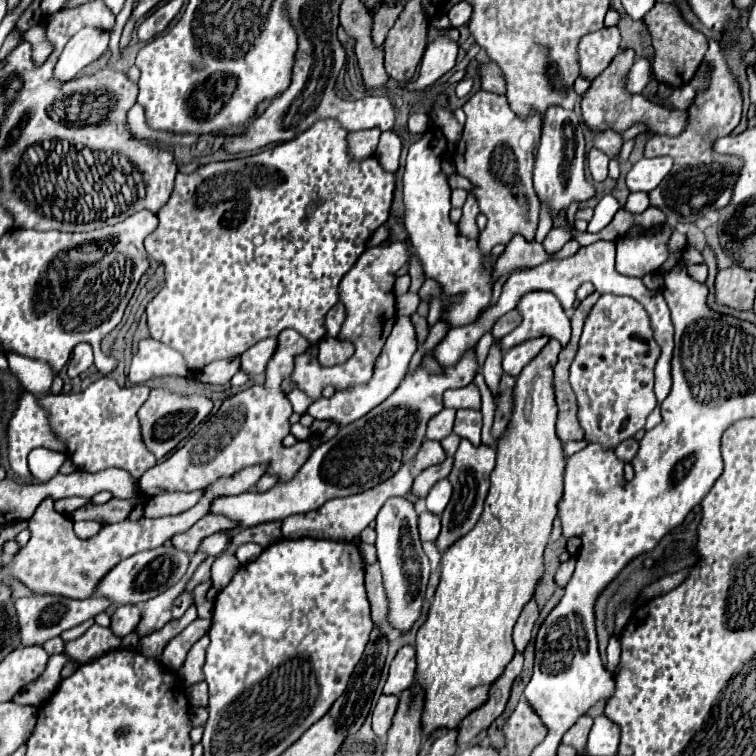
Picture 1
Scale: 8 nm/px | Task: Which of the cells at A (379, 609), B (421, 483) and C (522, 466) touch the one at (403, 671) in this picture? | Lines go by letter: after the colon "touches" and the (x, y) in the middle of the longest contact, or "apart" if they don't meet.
A: apart
B: apart
C: touches (416, 666)

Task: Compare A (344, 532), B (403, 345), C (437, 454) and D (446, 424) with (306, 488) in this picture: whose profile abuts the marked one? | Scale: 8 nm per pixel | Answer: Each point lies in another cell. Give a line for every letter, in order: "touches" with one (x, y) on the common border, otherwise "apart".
A: touches (349, 495)
B: touches (377, 406)
C: touches (418, 449)
D: touches (429, 420)

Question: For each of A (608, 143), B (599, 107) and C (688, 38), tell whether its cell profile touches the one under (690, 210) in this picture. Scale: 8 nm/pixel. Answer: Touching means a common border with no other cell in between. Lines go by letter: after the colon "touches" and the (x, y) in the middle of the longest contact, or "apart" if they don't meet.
A: apart
B: touches (681, 132)
C: touches (707, 50)

